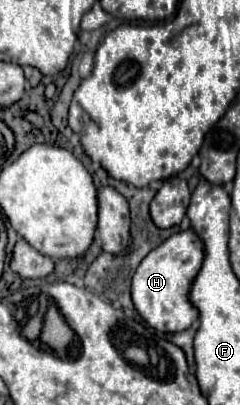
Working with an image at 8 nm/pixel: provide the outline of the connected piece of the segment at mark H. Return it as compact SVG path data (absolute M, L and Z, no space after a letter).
M192 230L178 232L154 248L136 268L132 276L132 302L144 322L164 334L186 330L198 318L196 308L188 300L188 292L194 276L204 260L204 246Z

